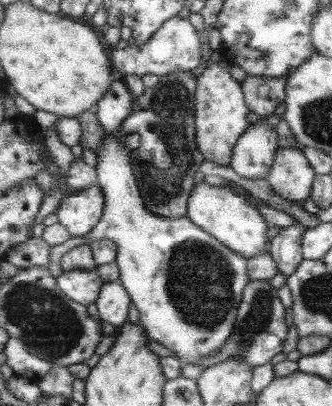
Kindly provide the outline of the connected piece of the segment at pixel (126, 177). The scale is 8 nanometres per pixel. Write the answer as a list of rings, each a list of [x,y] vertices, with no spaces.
[[[126,132],[121,133],[117,136],[107,136],[104,146],[100,148],[100,155],[98,156],[98,172],[99,172],[99,183],[104,189],[104,193],[107,196],[107,207],[105,208],[105,214],[103,216],[102,222],[94,228],[93,232],[87,236],[73,237],[72,240],[68,240],[66,244],[60,244],[52,250],[52,261],[60,261],[63,266],[63,270],[71,271],[74,269],[87,269],[96,271],[98,266],[98,259],[96,259],[96,253],[92,249],[92,244],[94,241],[102,239],[112,239],[118,244],[118,260],[117,263],[120,265],[120,270],[122,271],[122,276],[120,280],[123,285],[128,289],[133,298],[133,303],[136,305],[137,309],[141,313],[141,322],[145,325],[149,336],[161,343],[164,347],[168,347],[177,352],[177,357],[180,358],[185,365],[196,364],[201,366],[203,358],[205,356],[211,356],[211,354],[217,354],[218,349],[222,349],[224,344],[230,339],[230,336],[234,334],[236,329],[236,324],[239,319],[239,311],[244,301],[245,292],[247,286],[251,283],[250,270],[249,270],[249,260],[246,256],[242,256],[240,252],[235,252],[228,245],[224,244],[219,238],[216,238],[207,229],[202,228],[200,225],[196,224],[189,216],[186,217],[166,217],[160,215],[160,213],[154,213],[148,210],[146,206],[146,201],[144,200],[142,191],[140,190],[140,176],[136,174],[133,154],[136,152],[138,147],[142,147],[144,140],[140,137],[138,133],[126,134]]]

